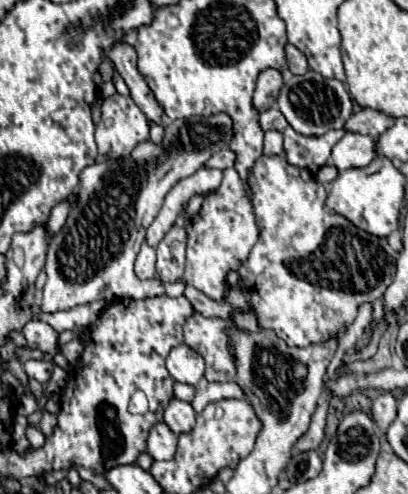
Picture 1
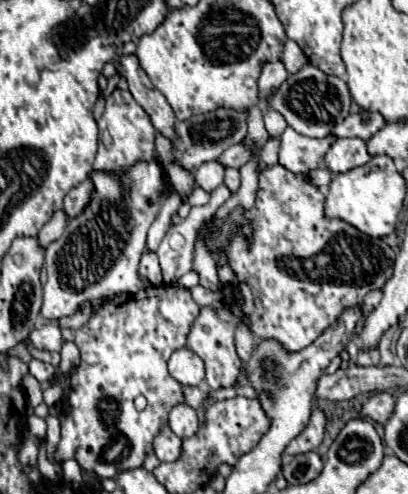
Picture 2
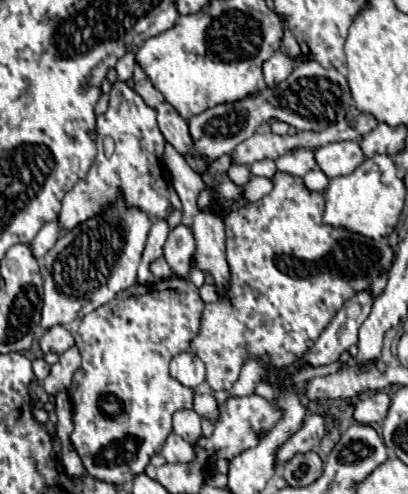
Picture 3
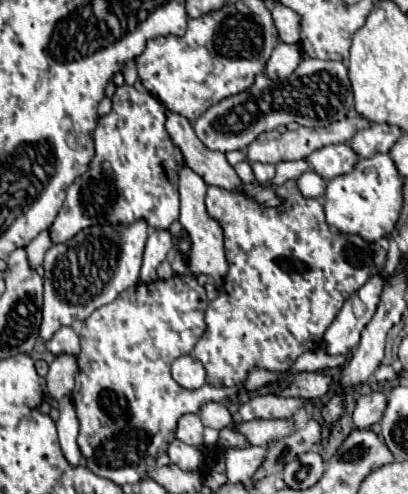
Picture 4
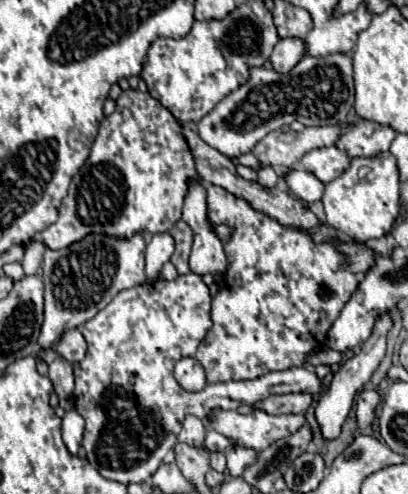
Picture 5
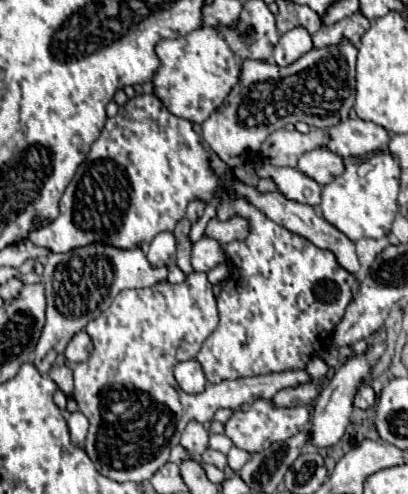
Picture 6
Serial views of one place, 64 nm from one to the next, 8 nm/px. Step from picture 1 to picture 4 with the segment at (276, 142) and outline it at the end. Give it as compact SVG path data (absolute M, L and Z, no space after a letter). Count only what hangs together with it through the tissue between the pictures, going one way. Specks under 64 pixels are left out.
M252 164L252 170L254 170L254 176L258 182L268 182L274 178L274 166L272 164Z

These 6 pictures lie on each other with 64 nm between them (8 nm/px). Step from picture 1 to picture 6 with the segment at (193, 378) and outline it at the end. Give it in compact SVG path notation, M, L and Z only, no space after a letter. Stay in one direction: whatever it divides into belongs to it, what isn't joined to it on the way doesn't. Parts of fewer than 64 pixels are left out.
M196 360L178 362L174 368L174 378L180 384L180 388L188 394L198 394L198 392L204 392L206 388L204 370Z

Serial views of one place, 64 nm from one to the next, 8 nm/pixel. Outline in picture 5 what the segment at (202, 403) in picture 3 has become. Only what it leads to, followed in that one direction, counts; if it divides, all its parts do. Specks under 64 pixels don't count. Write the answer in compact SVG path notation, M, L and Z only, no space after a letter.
M214 408L208 414L210 428L218 430L234 444L252 448L256 452L266 450L272 442L292 436L304 422L304 416L284 414L284 416L268 416L266 412L254 410L250 414L240 414L236 410Z

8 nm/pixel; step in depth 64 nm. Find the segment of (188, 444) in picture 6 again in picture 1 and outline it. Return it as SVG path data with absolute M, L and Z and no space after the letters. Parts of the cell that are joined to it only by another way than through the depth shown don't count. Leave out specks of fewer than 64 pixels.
M172 398L164 410L164 422L170 426L170 430L174 434L188 432L188 428L192 428L192 424L196 422L196 412L190 406L190 402L182 402L178 398Z

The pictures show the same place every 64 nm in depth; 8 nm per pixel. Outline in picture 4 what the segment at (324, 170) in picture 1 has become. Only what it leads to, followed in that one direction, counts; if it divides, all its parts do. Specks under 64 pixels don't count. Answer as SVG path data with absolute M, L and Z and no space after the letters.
M314 170L304 172L296 182L298 182L300 192L304 196L308 196L308 198L320 198L324 194L324 190L326 190L326 180Z

